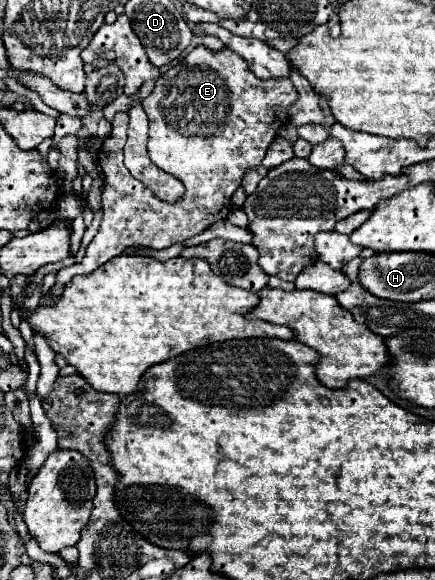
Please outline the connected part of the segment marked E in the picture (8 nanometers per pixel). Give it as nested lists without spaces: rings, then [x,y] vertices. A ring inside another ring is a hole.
[[[200,45],[186,55],[184,63],[174,65],[160,75],[150,97],[142,101],[150,119],[148,153],[158,167],[176,175],[186,185],[184,199],[174,205],[162,203],[140,181],[134,181],[124,165],[122,151],[128,115],[116,113],[112,119],[112,133],[106,137],[102,153],[98,155],[104,173],[104,217],[96,237],[86,247],[84,259],[56,273],[56,283],[52,287],[54,301],[60,299],[68,279],[98,269],[112,257],[118,257],[126,247],[142,245],[166,249],[174,243],[184,243],[206,231],[212,223],[226,219],[232,193],[240,187],[244,173],[262,163],[278,129],[288,123],[288,105],[292,105],[296,97],[296,87],[288,77],[260,81],[248,69],[246,61],[228,47],[212,51]]]

